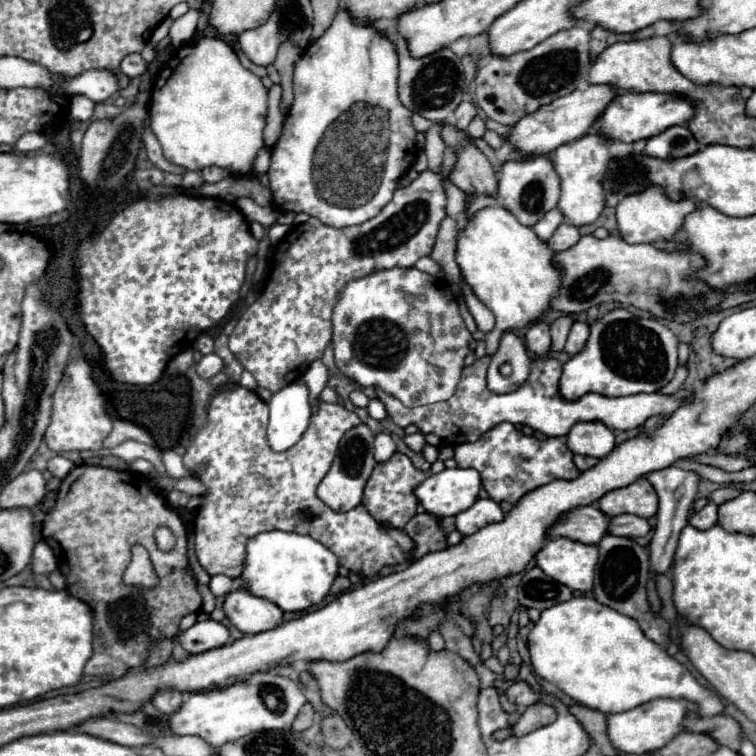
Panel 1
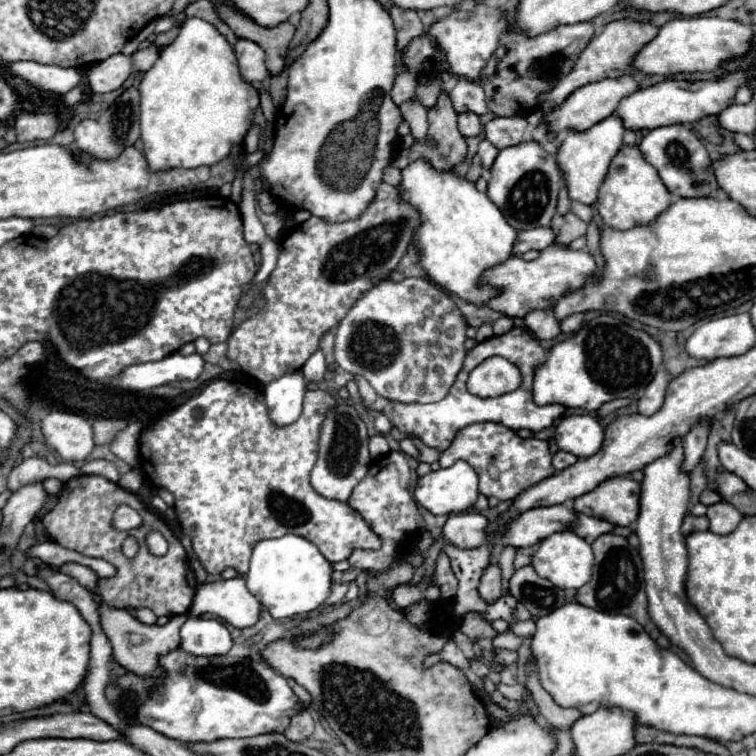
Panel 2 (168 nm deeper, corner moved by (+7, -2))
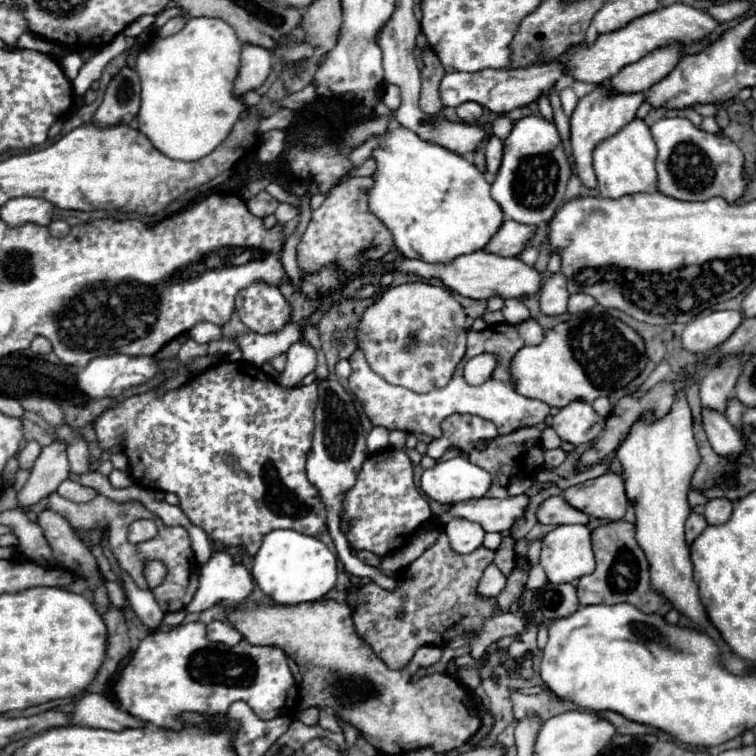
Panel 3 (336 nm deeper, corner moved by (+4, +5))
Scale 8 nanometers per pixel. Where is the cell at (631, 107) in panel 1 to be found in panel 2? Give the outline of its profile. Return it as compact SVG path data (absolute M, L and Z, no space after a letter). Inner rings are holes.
M734 73L718 81L676 81L666 79L662 83L644 87L634 91L632 95L624 97L616 109L616 115L622 119L624 129L630 131L646 131L674 123L694 123L704 115L718 115L722 113L734 99L738 87L746 85L746 73Z

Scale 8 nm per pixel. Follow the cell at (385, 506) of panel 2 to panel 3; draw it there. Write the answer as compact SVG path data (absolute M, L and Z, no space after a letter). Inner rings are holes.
M383 450L371 454L357 482L345 492L341 508L341 532L353 550L369 550L387 556L411 540L419 526L431 518L431 508L423 494L419 494L413 480L413 466L405 450Z

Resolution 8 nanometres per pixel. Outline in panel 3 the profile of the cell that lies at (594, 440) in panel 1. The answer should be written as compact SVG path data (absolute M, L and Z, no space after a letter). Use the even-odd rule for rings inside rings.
M573 400L553 416L551 428L559 434L561 440L579 446L595 440L603 432L605 418L599 416L591 404Z

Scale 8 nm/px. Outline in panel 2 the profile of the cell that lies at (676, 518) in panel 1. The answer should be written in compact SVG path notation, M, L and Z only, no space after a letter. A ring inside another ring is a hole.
M700 423L692 427L692 431L684 437L684 461L682 461L684 473L692 473L692 469L700 463L706 449L708 431L710 431L710 423Z

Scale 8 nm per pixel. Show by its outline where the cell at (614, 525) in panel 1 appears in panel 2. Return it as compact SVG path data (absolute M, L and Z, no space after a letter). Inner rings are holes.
M578 515L578 523L572 529L576 535L580 535L582 539L586 539L588 543L594 543L600 535L604 533L612 533L614 525L604 521L604 519L596 519L596 517L588 517L588 515Z

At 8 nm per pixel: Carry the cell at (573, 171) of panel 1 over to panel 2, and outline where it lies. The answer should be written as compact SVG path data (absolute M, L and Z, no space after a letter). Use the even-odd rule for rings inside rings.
M616 115L606 117L604 121L592 125L588 131L582 131L582 133L568 131L564 143L560 145L560 149L556 153L556 163L558 163L558 169L562 171L570 201L578 201L578 203L584 203L584 205L596 203L598 191L600 191L600 185L602 185L602 181L608 173L608 167L610 167L614 155L622 147L624 131L626 129Z

